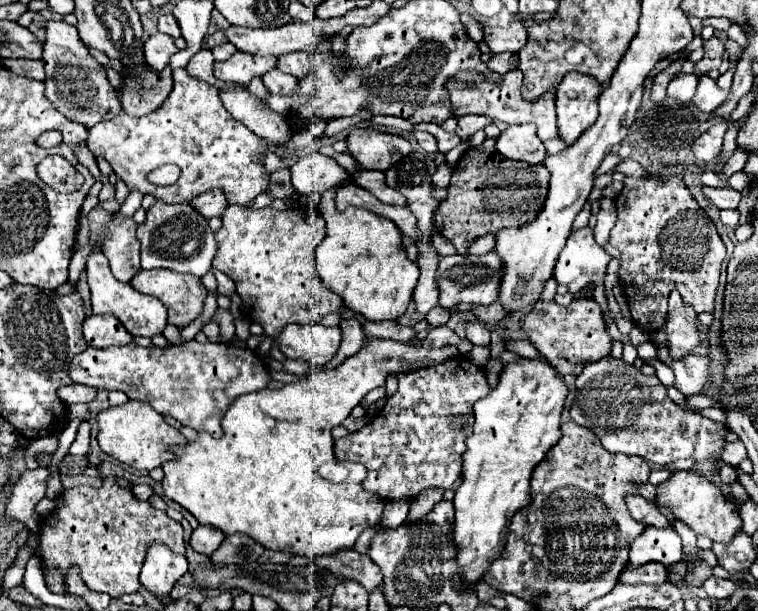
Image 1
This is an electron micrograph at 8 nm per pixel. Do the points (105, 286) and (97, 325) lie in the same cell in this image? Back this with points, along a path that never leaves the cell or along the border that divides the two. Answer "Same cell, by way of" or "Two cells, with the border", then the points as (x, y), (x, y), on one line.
Two cells, with the border (93, 314), (114, 314), (121, 321), (121, 324), (125, 326), (127, 332), (134, 336)

